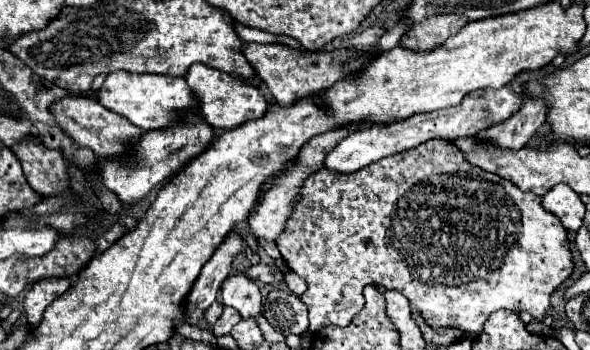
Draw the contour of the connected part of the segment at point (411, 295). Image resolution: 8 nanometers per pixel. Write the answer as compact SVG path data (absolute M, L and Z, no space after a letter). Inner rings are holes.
M430 139L418 147L412 147L396 155L384 157L376 163L370 163L354 173L338 173L330 169L316 171L314 175L310 175L310 179L306 179L306 187L302 187L302 193L300 193L300 205L294 209L294 215L290 215L286 223L286 231L276 239L276 245L288 269L294 271L298 277L302 277L308 283L308 291L300 299L308 307L308 319L310 319L312 333L328 325L346 327L362 311L365 304L362 289L368 283L400 291L410 301L412 309L418 311L422 319L426 321L426 325L430 325L434 331L460 329L464 333L480 333L488 315L498 309L510 309L514 313L528 311L534 319L542 319L548 311L550 295L560 287L560 283L572 273L572 267L574 267L570 245L568 245L568 233L564 231L558 217L542 209L540 197L534 193L520 191L512 181L500 175L488 173L476 165L470 167L464 153L452 141L446 141L446 139Z

